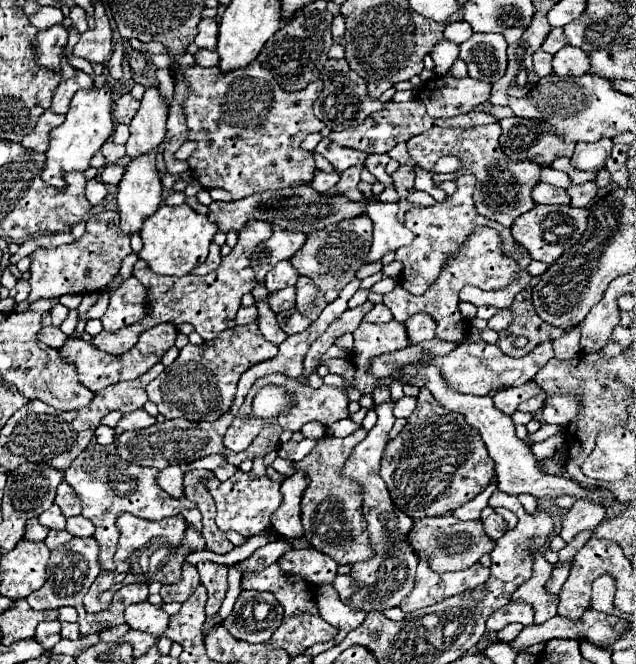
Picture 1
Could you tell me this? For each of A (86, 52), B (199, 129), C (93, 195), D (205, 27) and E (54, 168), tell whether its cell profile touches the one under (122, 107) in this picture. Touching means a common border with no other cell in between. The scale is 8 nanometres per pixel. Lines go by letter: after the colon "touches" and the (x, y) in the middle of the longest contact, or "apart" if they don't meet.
A: apart
B: apart
C: apart
D: apart
E: touches (111, 113)

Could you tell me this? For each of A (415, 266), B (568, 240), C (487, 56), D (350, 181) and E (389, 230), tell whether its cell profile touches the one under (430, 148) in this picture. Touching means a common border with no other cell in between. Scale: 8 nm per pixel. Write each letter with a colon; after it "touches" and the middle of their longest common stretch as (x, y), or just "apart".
A: touches (472, 193)
B: touches (522, 214)
C: apart
D: apart
E: apart

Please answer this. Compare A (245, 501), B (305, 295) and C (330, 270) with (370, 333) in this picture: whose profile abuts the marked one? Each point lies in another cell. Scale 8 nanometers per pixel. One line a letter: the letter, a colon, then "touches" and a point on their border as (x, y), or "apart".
A: apart
B: apart
C: apart

